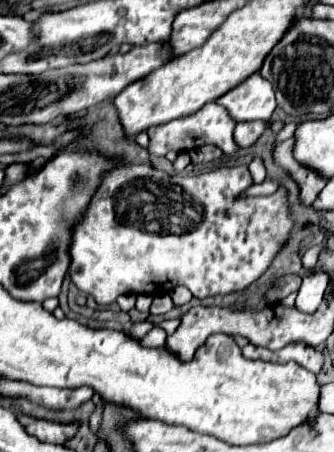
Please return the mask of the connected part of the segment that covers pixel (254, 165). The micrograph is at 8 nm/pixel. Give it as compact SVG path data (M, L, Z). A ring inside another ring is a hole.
M256 157L256 159L252 159L248 169L252 176L253 183L260 184L264 181L264 165L262 165L262 161L260 161L258 157Z

